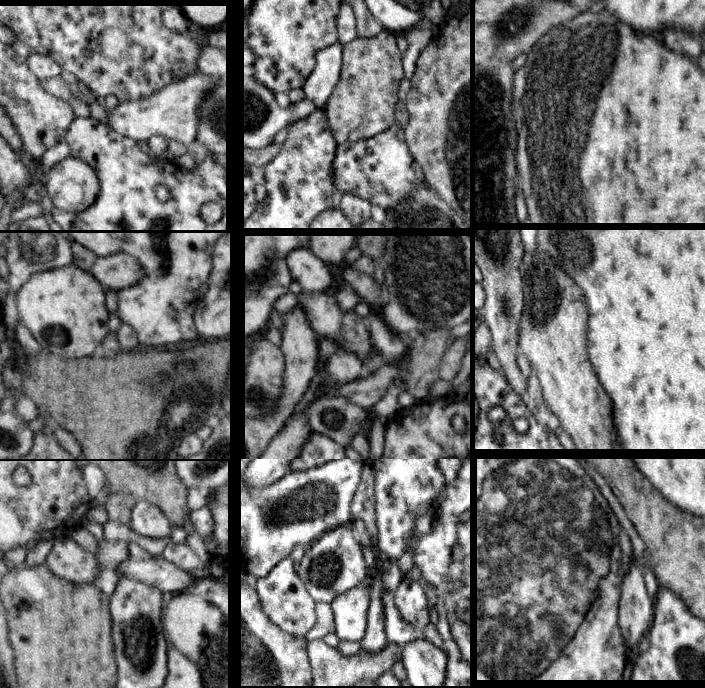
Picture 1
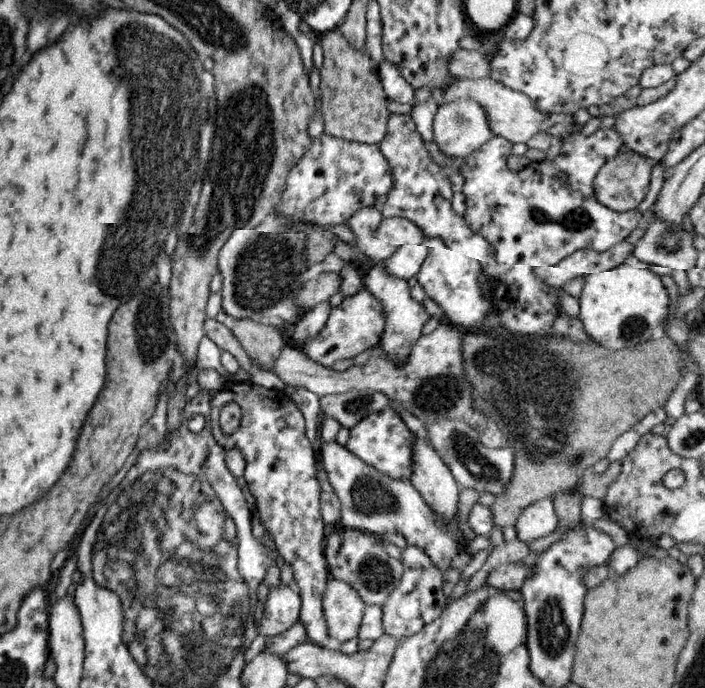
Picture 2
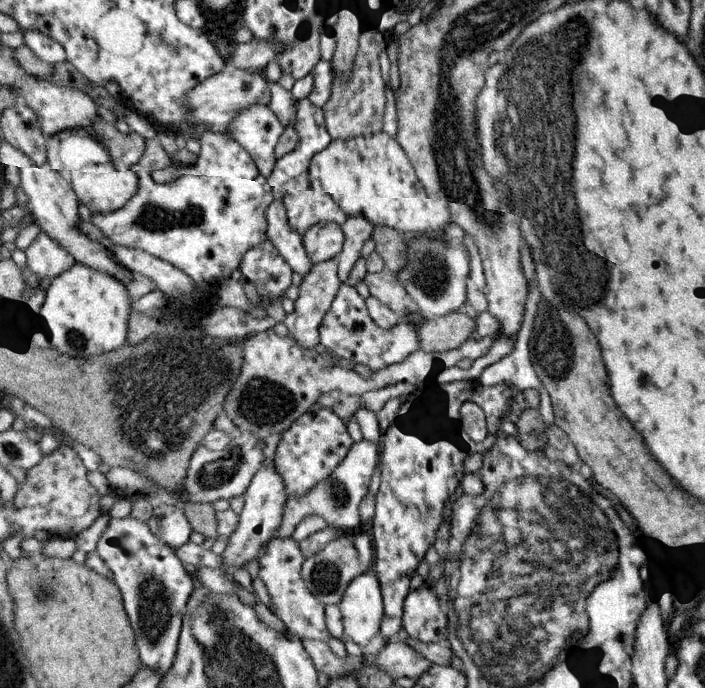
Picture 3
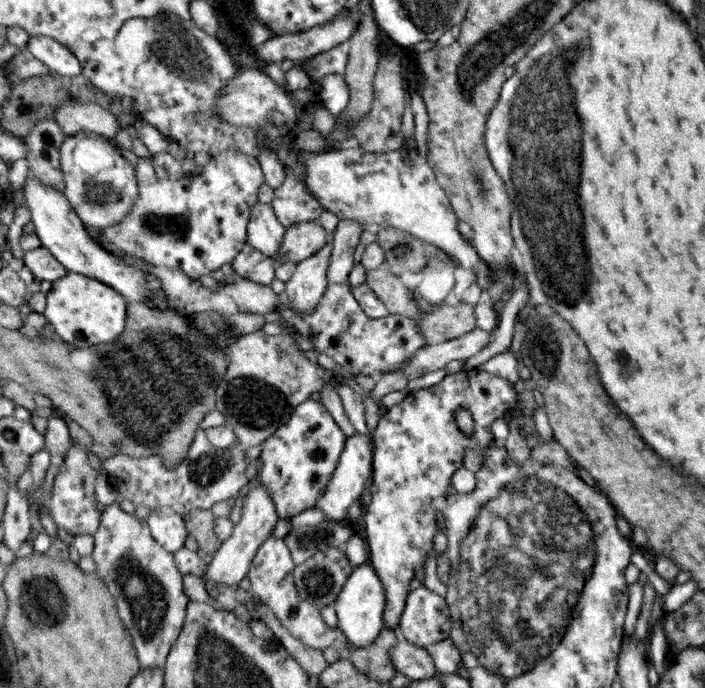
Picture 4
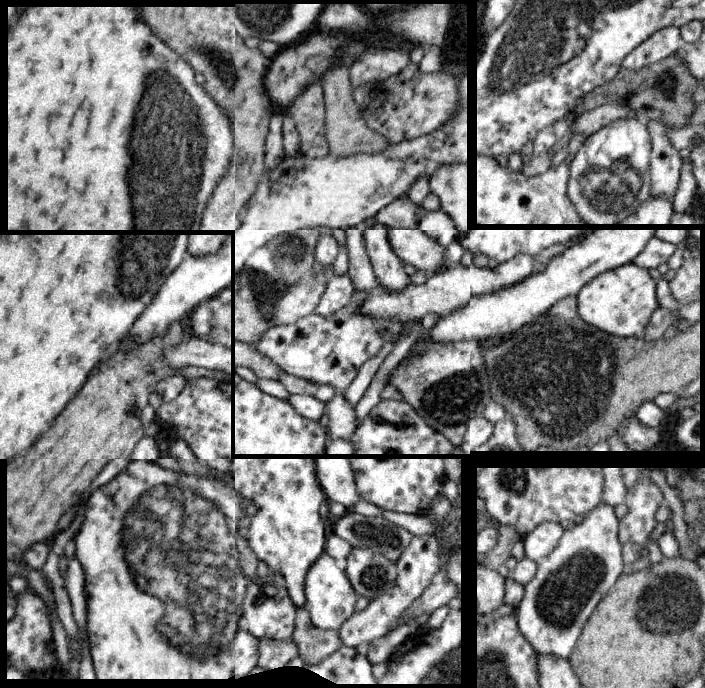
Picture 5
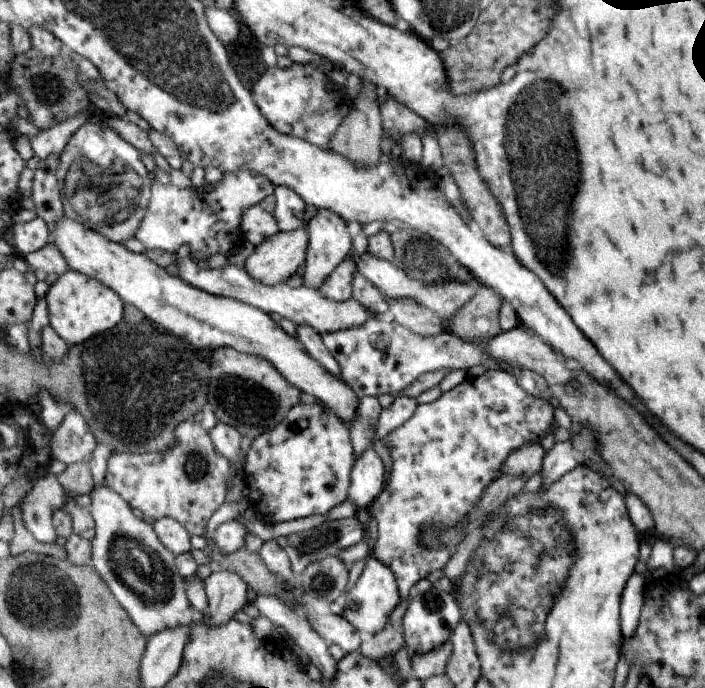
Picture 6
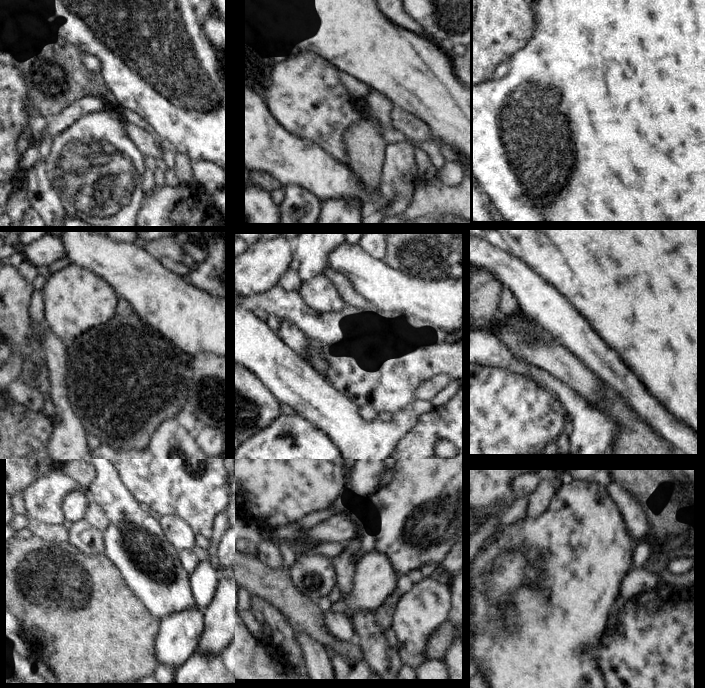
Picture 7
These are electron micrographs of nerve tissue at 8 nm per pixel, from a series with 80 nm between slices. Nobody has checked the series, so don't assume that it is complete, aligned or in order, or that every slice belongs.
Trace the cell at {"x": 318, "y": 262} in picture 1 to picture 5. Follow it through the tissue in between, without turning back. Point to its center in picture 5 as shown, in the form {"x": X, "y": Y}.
{"x": 435, "y": 229}

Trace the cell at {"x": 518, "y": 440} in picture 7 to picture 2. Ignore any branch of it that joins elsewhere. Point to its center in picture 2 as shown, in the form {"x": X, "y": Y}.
{"x": 279, "y": 470}

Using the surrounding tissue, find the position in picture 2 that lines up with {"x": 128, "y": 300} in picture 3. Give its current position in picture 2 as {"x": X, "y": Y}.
{"x": 578, "y": 294}

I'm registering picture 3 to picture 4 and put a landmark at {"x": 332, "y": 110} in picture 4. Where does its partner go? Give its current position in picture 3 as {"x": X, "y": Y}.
{"x": 323, "y": 103}

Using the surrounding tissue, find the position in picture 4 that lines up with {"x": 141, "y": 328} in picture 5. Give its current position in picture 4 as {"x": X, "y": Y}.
{"x": 554, "y": 325}

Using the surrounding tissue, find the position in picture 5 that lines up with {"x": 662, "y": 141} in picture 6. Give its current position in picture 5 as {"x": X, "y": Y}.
{"x": 49, "y": 147}

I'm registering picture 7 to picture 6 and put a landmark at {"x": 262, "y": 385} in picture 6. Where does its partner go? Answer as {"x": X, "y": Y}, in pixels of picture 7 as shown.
{"x": 247, "y": 394}

